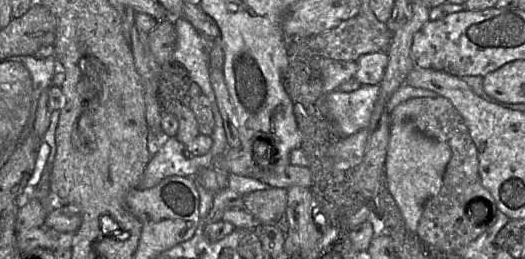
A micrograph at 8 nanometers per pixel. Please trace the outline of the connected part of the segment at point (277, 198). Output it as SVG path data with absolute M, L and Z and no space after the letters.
M269 188L243 195L245 209L261 224L275 224L286 213L287 189Z

